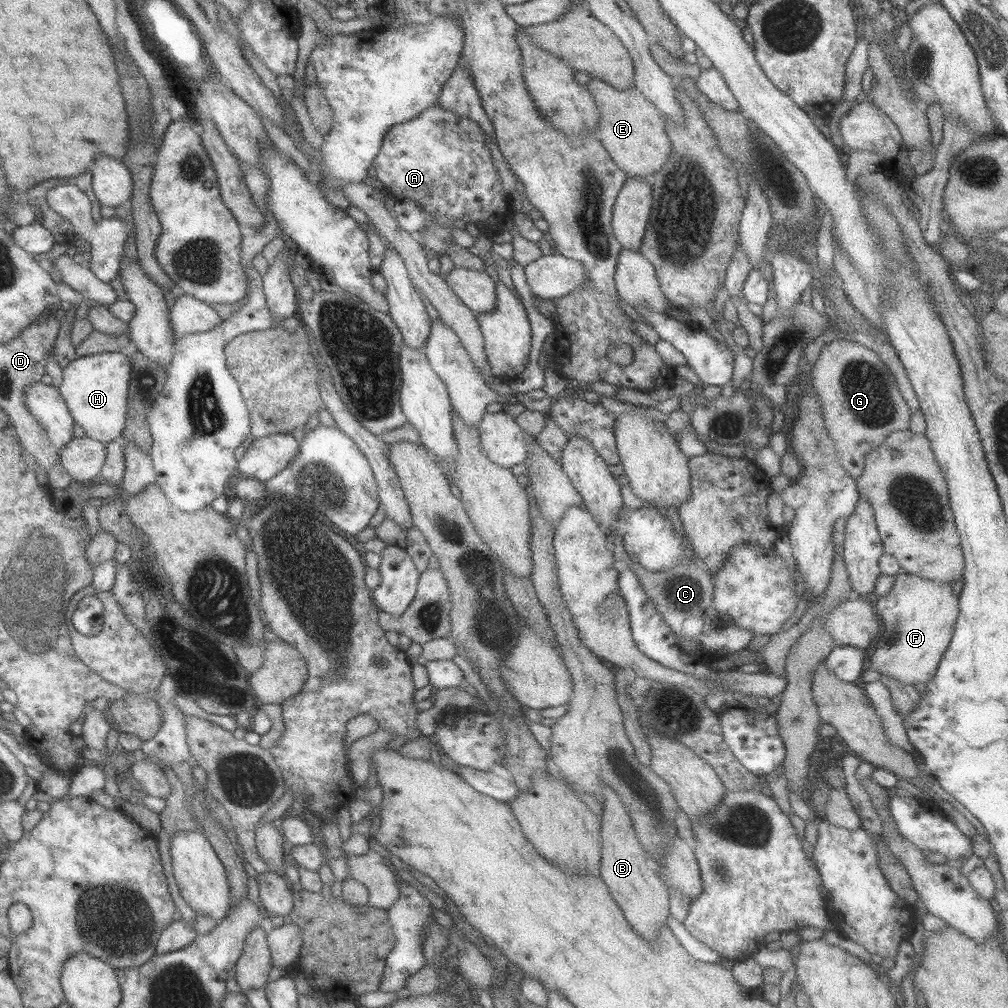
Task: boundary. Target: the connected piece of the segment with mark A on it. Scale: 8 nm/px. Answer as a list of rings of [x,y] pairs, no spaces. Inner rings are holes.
[[[434,106],[423,110],[420,114],[417,114],[412,120],[404,121],[401,123],[396,123],[391,129],[388,129],[388,132],[384,135],[384,144],[381,146],[380,154],[376,156],[374,160],[373,167],[376,169],[376,179],[385,186],[388,193],[391,194],[391,197],[412,200],[418,204],[418,208],[426,214],[432,216],[432,221],[424,227],[424,230],[420,230],[417,235],[421,235],[420,244],[424,248],[428,248],[428,251],[431,255],[442,255],[445,254],[445,250],[453,242],[452,235],[450,234],[450,228],[454,227],[454,220],[464,220],[466,224],[471,223],[475,224],[481,231],[486,232],[488,235],[491,235],[489,230],[494,230],[500,222],[504,222],[504,218],[508,216],[508,212],[512,213],[510,210],[510,198],[504,194],[504,187],[502,187],[502,181],[500,181],[500,175],[496,171],[496,164],[492,161],[492,153],[488,151],[486,147],[486,132],[481,128],[481,126],[471,118],[462,118],[441,106]]]

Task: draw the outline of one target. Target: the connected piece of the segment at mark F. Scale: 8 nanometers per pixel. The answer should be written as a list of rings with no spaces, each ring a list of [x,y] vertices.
[[[904,570],[897,573],[892,588],[874,602],[875,611],[882,618],[882,628],[872,654],[872,669],[913,687],[918,683],[928,684],[952,641],[959,602],[950,583],[928,580]]]

